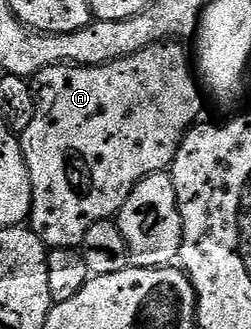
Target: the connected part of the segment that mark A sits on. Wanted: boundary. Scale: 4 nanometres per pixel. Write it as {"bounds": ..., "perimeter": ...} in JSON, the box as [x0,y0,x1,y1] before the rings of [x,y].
{"bounds":[20,41,202,250],"perimeter":[[[181,41],[157,42],[155,46],[144,48],[127,58],[115,62],[106,62],[102,66],[72,66],[63,64],[44,68],[36,76],[36,97],[34,99],[34,115],[32,124],[20,135],[22,155],[28,168],[28,176],[32,184],[32,204],[30,205],[29,229],[47,246],[56,250],[73,250],[81,247],[88,228],[97,222],[113,219],[122,205],[128,200],[130,193],[148,176],[169,171],[174,163],[178,145],[186,136],[186,131],[199,121],[198,113],[202,110],[202,98],[199,83],[196,81],[195,71],[192,69],[192,58],[186,55],[186,50]]]}

